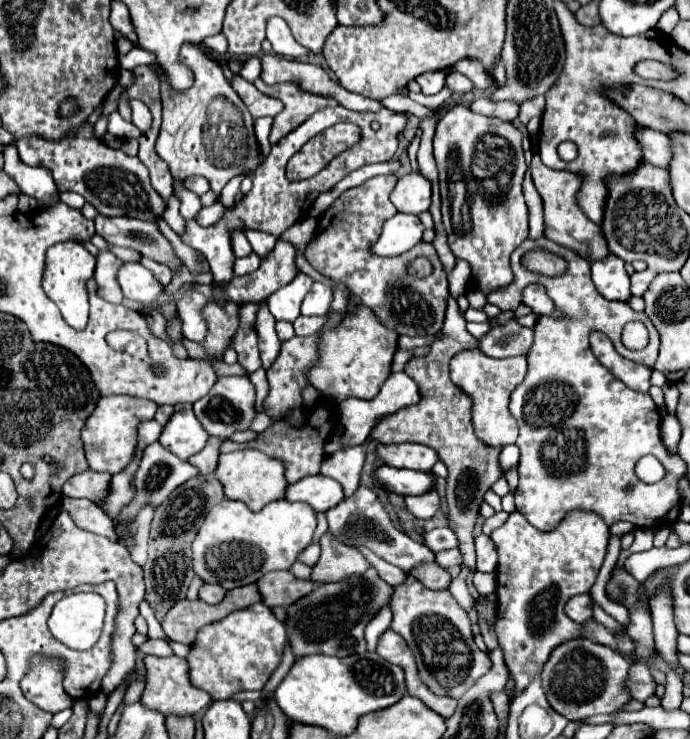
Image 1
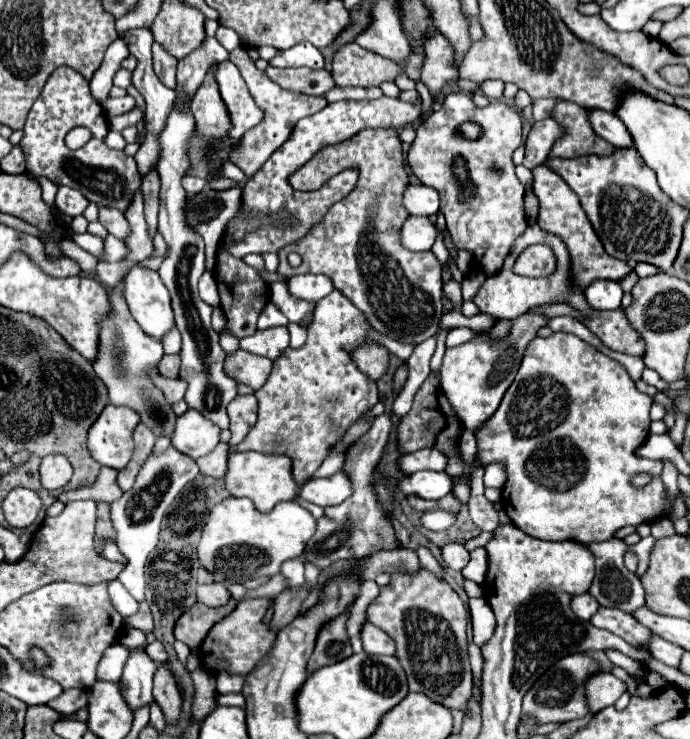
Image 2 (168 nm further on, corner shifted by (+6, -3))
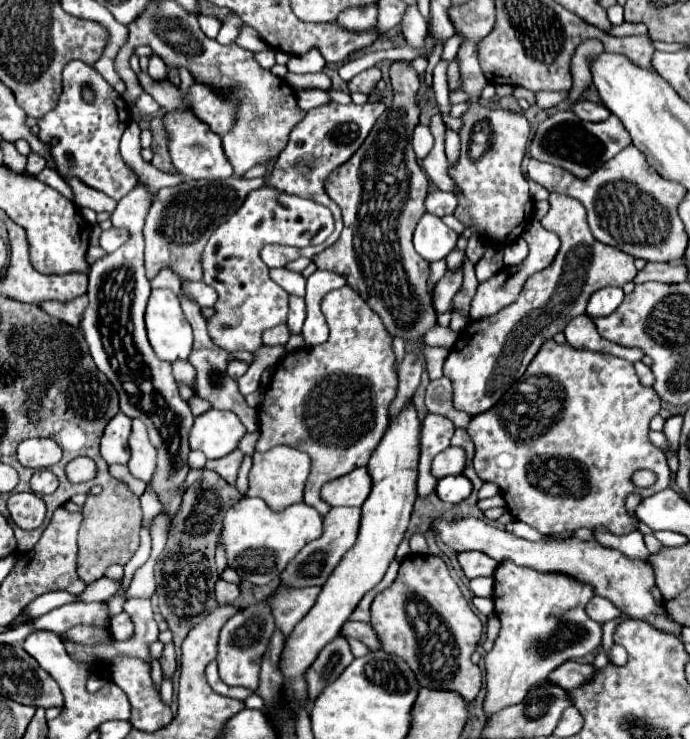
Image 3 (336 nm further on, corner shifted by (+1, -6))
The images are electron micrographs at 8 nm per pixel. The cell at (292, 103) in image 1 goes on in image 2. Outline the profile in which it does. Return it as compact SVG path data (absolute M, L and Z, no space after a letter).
M240 46L230 52L230 62L238 66L242 78L248 84L248 90L250 90L254 102L264 110L264 120L258 126L254 126L252 130L248 130L242 138L242 146L230 154L230 160L234 164L238 164L244 170L246 176L252 176L272 156L272 152L278 150L288 140L288 136L292 134L292 130L294 130L294 126L300 118L306 118L306 116L312 116L312 114L320 112L328 102L324 98L314 98L314 96L304 96L304 94L298 94L298 92L288 92L288 90L282 90L278 84L272 84L272 80L268 80L268 76L254 66L254 60Z

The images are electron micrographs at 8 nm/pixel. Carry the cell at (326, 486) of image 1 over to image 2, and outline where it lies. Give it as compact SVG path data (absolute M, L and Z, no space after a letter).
M336 472L330 478L310 480L300 490L302 500L308 500L322 508L336 506L348 496L350 496L350 480L344 476L344 472Z

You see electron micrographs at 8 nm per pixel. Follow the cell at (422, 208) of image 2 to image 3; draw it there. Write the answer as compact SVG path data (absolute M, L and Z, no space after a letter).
M433 191L427 195L425 199L425 207L429 213L437 215L437 217L445 217L445 215L453 215L453 211L457 209L457 197L455 193L445 193L445 191Z

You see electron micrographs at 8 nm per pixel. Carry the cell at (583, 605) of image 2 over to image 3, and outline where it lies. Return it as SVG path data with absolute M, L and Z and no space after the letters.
M593 597L589 603L587 603L587 615L597 621L597 623L605 623L605 621L611 621L615 617L621 615L621 611L609 603L609 599L605 597Z

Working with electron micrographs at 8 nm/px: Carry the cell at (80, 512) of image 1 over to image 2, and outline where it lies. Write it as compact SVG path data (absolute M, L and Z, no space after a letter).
M104 540L104 542L102 542L102 556L104 556L104 558L108 558L108 560L116 560L116 562L126 564L124 556L120 554L120 550L116 548L116 544L114 544L112 540Z

